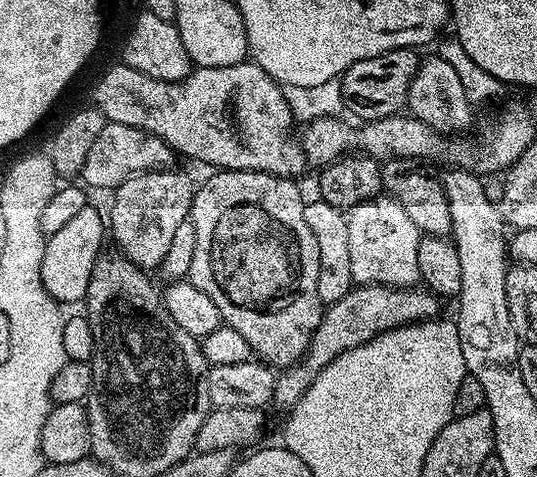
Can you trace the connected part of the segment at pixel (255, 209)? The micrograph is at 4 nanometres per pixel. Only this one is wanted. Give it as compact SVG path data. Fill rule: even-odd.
M219 169L211 173L211 176L203 184L198 184L195 197L191 201L189 216L191 223L197 229L197 249L193 249L190 283L213 300L213 305L217 305L219 310L220 320L226 326L237 329L237 333L241 333L241 337L245 337L245 341L249 341L252 352L262 362L275 369L293 367L306 355L311 338L315 336L315 330L321 325L325 310L325 304L321 301L321 297L317 297L317 273L319 272L317 240L313 238L309 225L305 225L305 209L303 208L305 196L299 192L299 187L295 183L298 182L294 178L270 175L264 171L224 171Z

